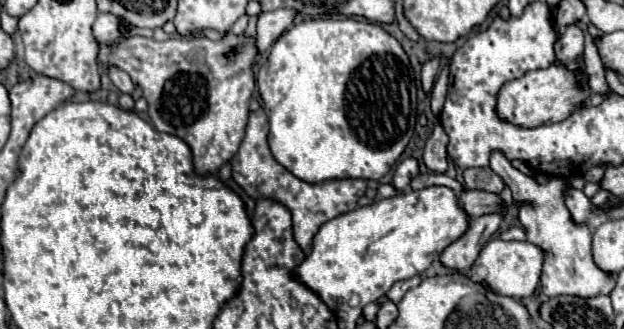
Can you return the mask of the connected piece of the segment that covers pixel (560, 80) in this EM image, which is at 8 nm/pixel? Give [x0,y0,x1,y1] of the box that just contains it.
[498,63,590,127]

